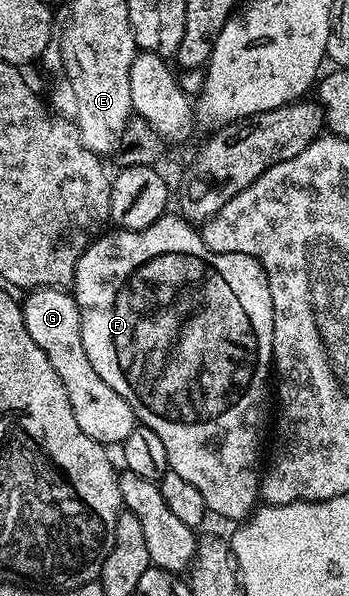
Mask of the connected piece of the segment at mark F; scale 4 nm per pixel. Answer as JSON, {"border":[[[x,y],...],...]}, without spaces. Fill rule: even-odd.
{"border":[[[181,215],[161,217],[160,219],[156,219],[156,223],[152,223],[152,227],[144,227],[140,231],[118,229],[117,231],[113,231],[114,233],[110,232],[106,231],[99,235],[96,240],[90,242],[90,246],[86,248],[84,255],[80,255],[80,263],[76,263],[76,275],[74,276],[74,284],[72,286],[74,301],[78,305],[80,319],[82,320],[82,342],[84,343],[84,351],[88,355],[88,363],[92,363],[92,367],[96,367],[96,375],[100,375],[100,379],[104,379],[104,383],[108,383],[108,387],[112,387],[112,391],[116,391],[116,395],[120,395],[128,403],[128,407],[132,407],[135,418],[141,424],[147,425],[152,431],[156,431],[156,435],[160,435],[160,443],[164,443],[166,464],[169,472],[188,479],[188,483],[192,483],[192,487],[196,487],[196,491],[200,491],[200,495],[204,495],[204,503],[207,510],[213,516],[215,513],[218,517],[227,517],[228,520],[234,521],[233,523],[241,523],[255,512],[256,506],[260,501],[258,432],[262,429],[262,408],[266,405],[266,380],[272,377],[272,362],[274,360],[274,308],[272,307],[272,291],[268,287],[268,279],[266,278],[264,267],[255,257],[249,257],[243,253],[217,253],[216,251],[212,251],[204,243],[201,232]]]}

